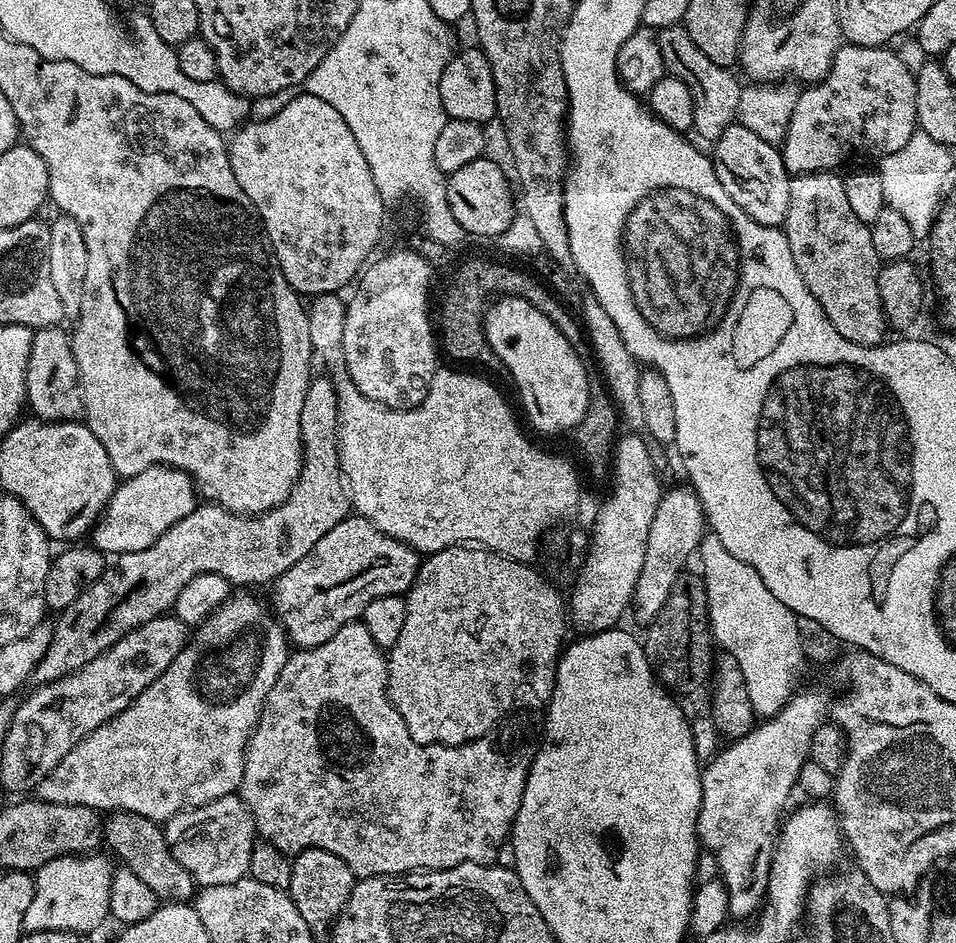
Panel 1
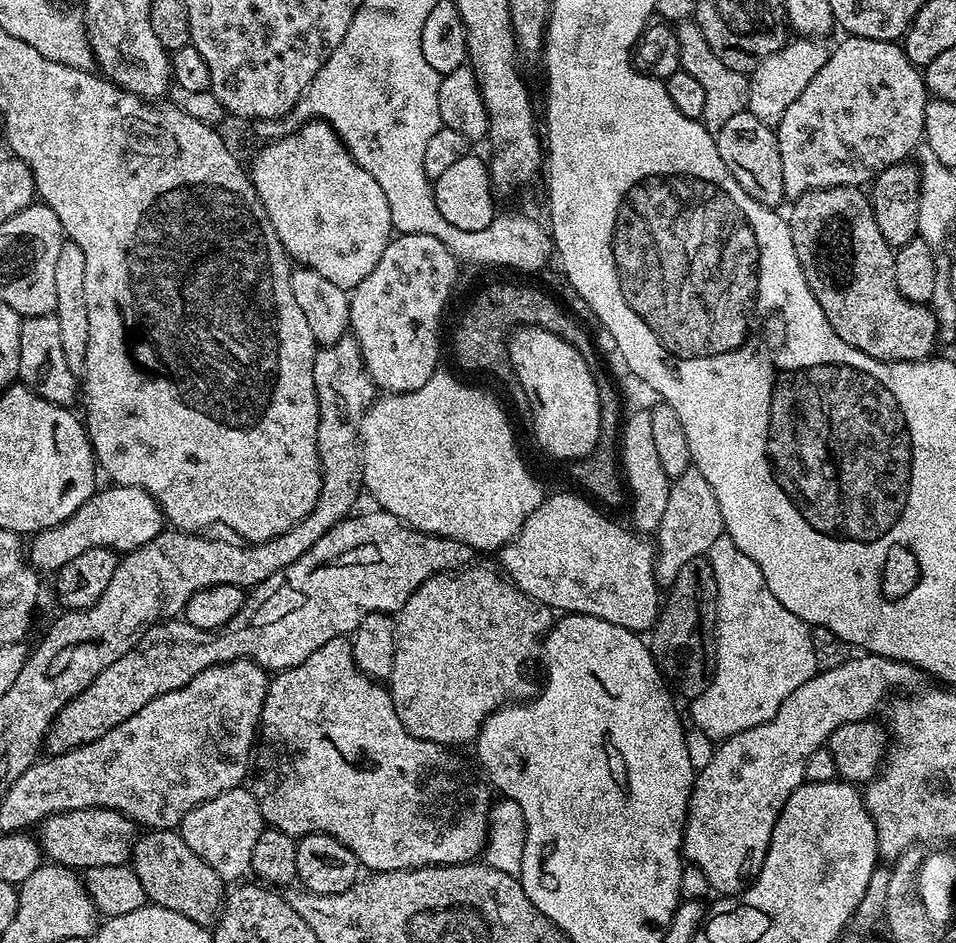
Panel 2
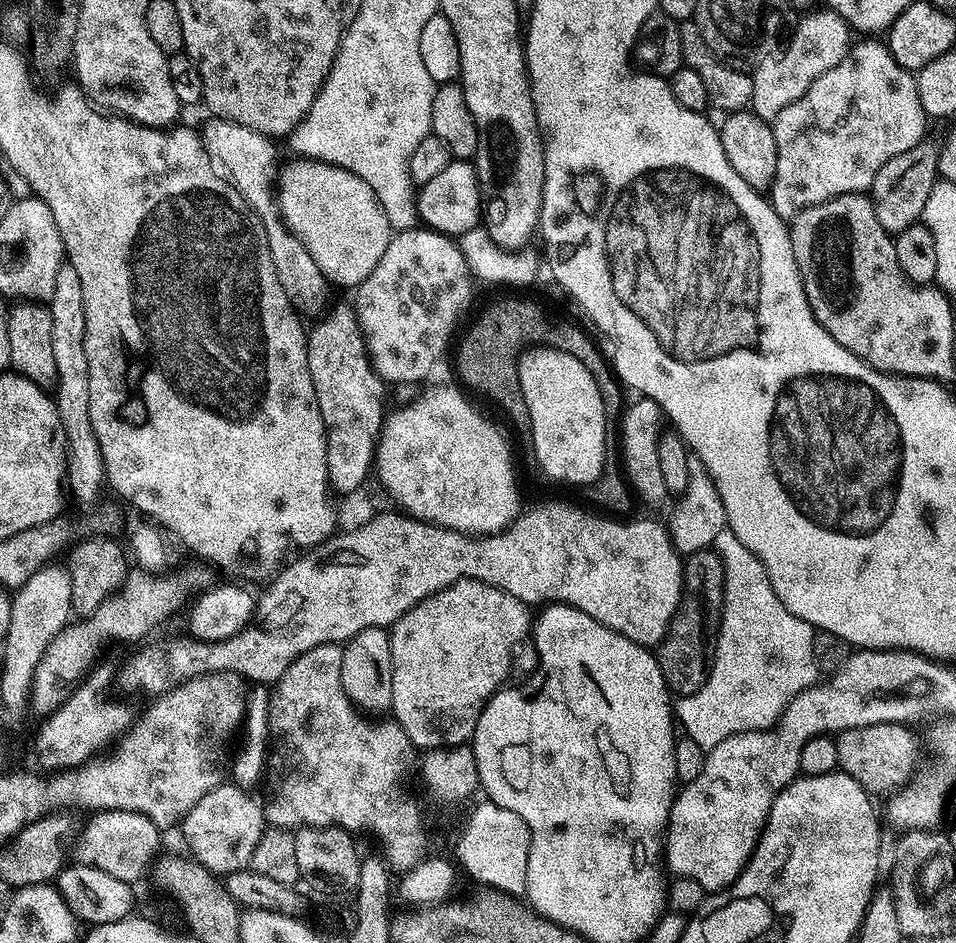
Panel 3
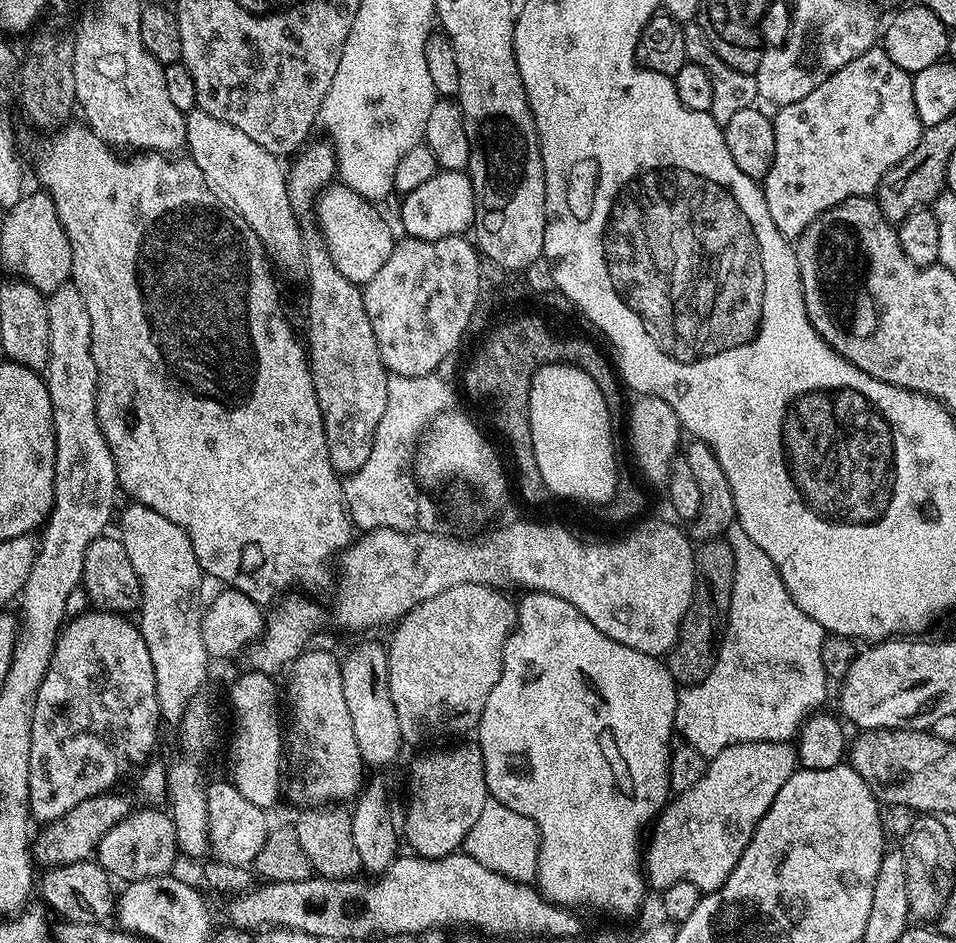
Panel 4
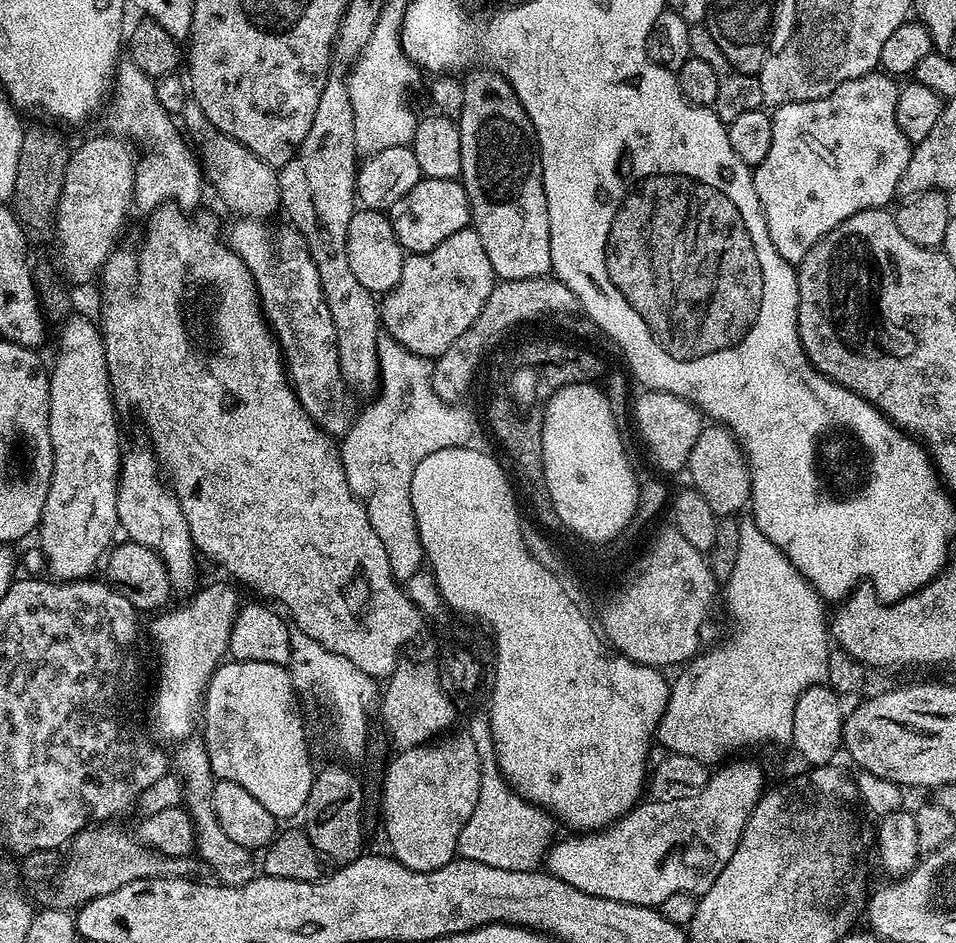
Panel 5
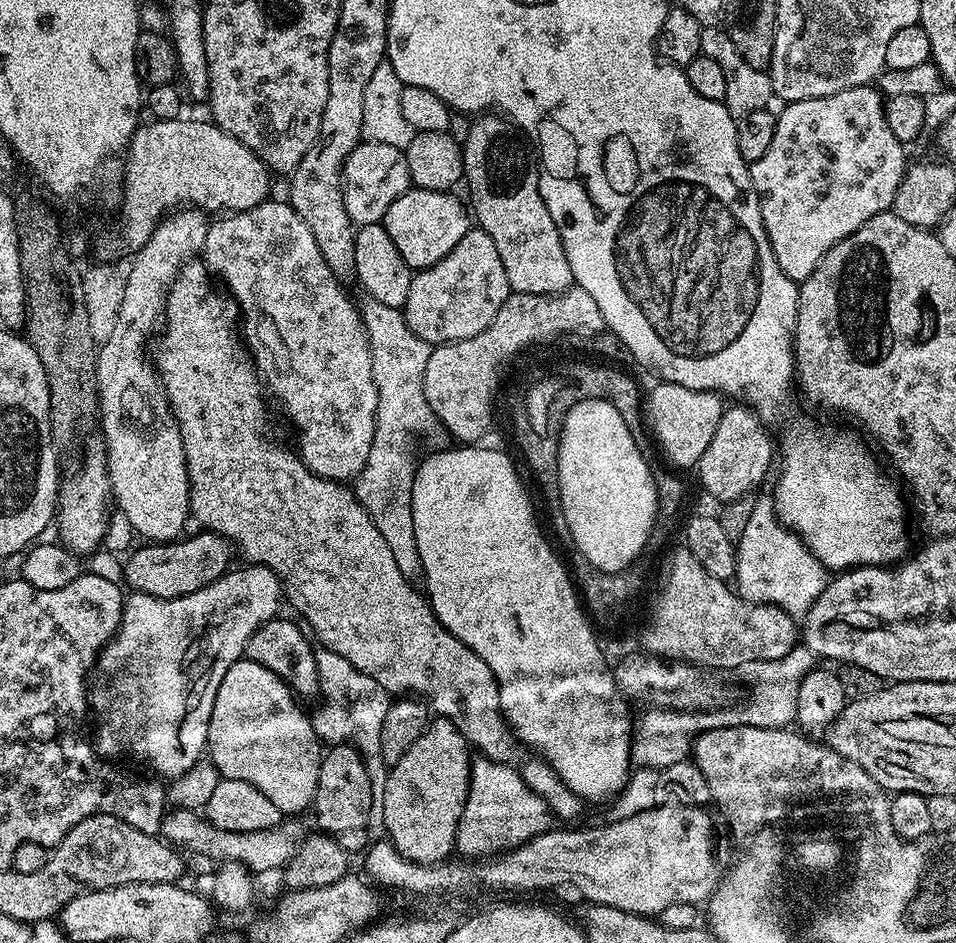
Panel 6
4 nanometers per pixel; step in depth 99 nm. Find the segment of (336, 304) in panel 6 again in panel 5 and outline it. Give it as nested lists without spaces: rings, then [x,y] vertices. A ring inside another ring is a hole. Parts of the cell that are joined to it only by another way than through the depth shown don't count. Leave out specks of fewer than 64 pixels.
[[[236,218],[232,229],[227,229],[226,243],[232,251],[237,252],[246,262],[250,274],[256,283],[256,291],[260,297],[260,310],[277,344],[280,354],[284,358],[288,378],[292,382],[292,389],[300,399],[300,405],[310,414],[310,418],[319,424],[329,436],[343,437],[354,420],[352,414],[352,400],[350,389],[345,384],[340,367],[338,366],[338,350],[336,349],[336,331],[334,322],[330,318],[330,310],[324,301],[320,275],[314,266],[314,258],[310,258],[310,250],[297,228],[291,223],[272,224],[263,219]]]

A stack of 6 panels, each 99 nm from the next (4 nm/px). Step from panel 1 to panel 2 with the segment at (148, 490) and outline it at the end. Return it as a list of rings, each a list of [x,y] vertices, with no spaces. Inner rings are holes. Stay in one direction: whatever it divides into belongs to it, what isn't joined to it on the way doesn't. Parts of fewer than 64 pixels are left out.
[[[108,486],[108,489],[103,492],[104,489],[95,492],[86,503],[78,506],[76,513],[66,522],[62,522],[58,526],[50,526],[31,537],[32,544],[30,540],[26,548],[26,559],[37,573],[55,574],[62,566],[66,566],[66,562],[78,558],[78,554],[95,548],[111,548],[117,554],[127,554],[133,552],[135,548],[146,546],[146,542],[150,542],[154,537],[160,535],[166,521],[163,512],[160,511],[160,505],[156,503],[156,499],[150,493],[134,486]]]

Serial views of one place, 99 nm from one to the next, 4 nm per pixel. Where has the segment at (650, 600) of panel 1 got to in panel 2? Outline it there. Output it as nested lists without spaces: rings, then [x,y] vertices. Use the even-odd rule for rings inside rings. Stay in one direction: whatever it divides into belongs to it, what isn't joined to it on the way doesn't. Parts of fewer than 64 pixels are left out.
[[[696,467],[686,470],[686,474],[671,481],[670,498],[666,498],[666,511],[662,513],[660,527],[654,533],[656,545],[656,580],[661,586],[671,586],[678,578],[678,570],[690,562],[690,558],[707,556],[710,546],[714,546],[719,536],[725,535],[722,510],[710,482],[702,478]]]

